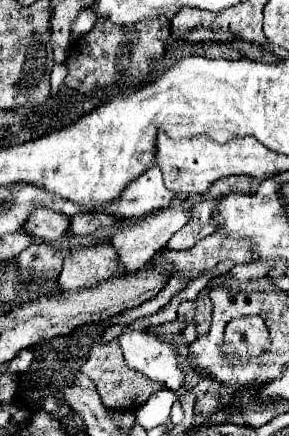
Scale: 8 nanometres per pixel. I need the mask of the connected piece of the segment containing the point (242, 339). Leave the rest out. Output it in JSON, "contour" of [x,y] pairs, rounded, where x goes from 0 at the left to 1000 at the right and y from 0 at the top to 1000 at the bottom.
{"contour":[[[834,727],[810,732],[779,750],[779,787],[851,828],[893,819],[931,791],[931,764],[917,741],[896,727]]]}

